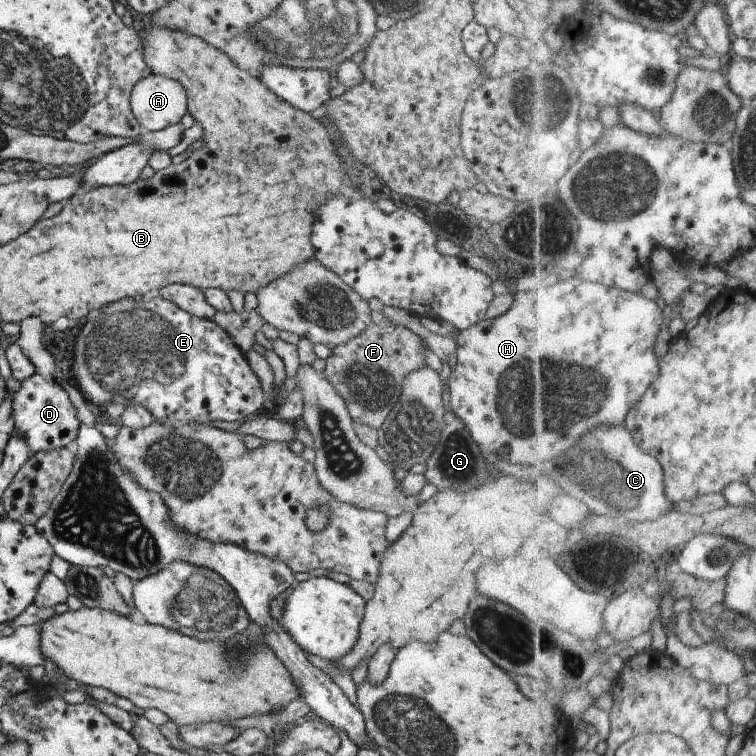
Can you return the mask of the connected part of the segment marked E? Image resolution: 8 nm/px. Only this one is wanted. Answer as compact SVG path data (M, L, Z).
M158 290L145 293L141 301L149 301L147 304L119 300L115 306L105 306L105 310L101 310L101 318L89 318L89 322L77 330L72 374L68 381L84 400L96 407L97 412L102 411L114 420L119 420L124 403L139 404L147 409L154 421L169 428L195 425L211 427L212 421L235 422L259 410L263 404L259 380L229 334L213 320L190 315L161 296L153 298L157 296Z

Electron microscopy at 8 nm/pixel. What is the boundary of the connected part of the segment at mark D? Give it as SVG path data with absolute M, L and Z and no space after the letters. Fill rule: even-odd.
M33 373L21 381L19 390L13 392L12 396L13 431L25 440L29 455L57 450L75 440L80 423L75 416L75 407L69 401L67 391L63 390L60 384Z

